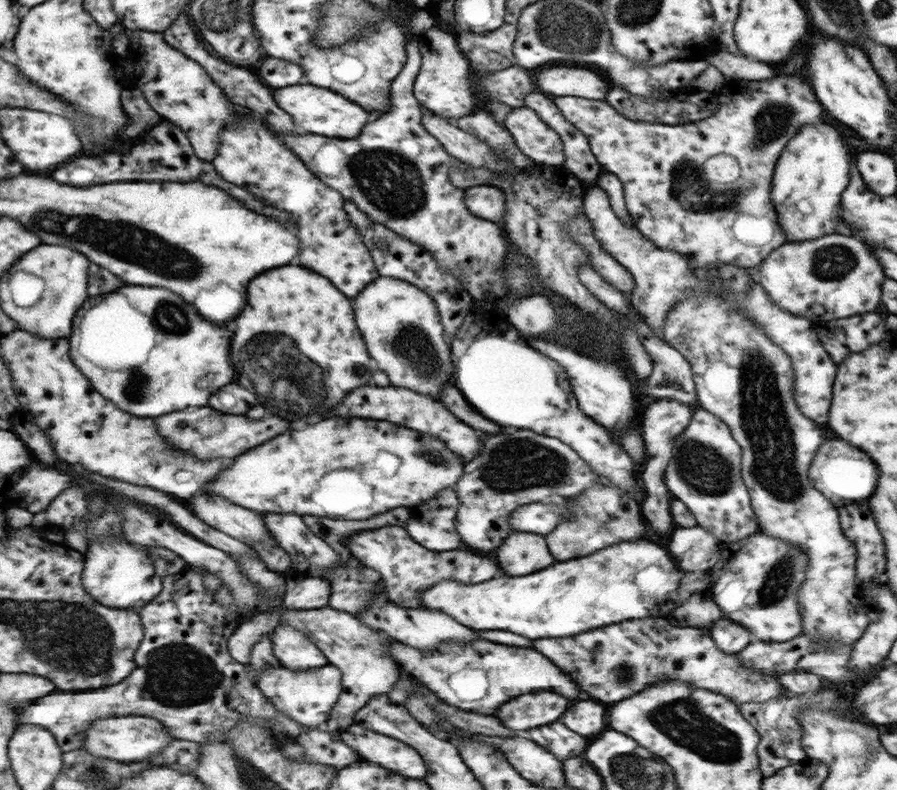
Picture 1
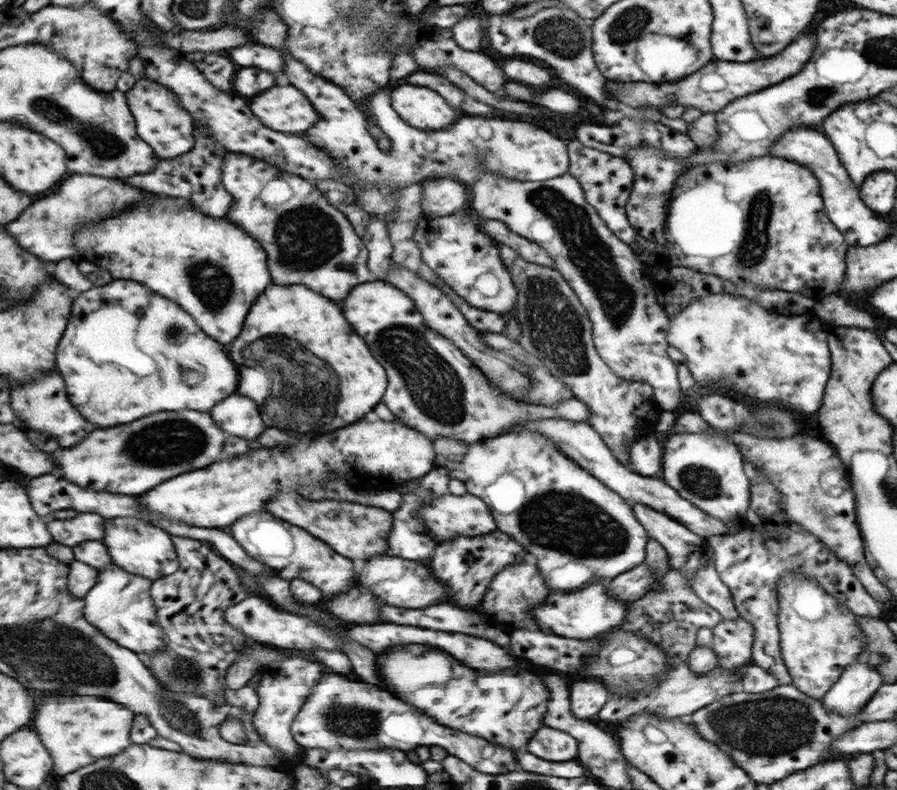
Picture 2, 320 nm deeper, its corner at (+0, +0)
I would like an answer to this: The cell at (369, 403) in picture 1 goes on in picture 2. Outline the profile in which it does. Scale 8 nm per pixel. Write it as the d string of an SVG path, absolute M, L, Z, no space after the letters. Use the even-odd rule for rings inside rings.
M509 431L493 438L485 438L469 444L444 436L436 436L432 442L436 453L436 467L445 468L451 478L460 480L464 484L467 493L480 498L487 505L491 518L494 518L496 530L510 536L517 544L525 548L529 556L534 558L535 563L539 566L540 575L544 577L544 584L547 586L548 592L575 592L578 588L583 588L586 584L597 582L602 578L607 580L616 578L617 575L621 575L625 571L631 571L634 566L639 566L647 558L648 533L645 532L643 526L639 526L637 519L633 518L632 507L629 508L626 501L616 492L593 477L587 470L580 468L575 461L569 460L561 448L544 434L529 431Z

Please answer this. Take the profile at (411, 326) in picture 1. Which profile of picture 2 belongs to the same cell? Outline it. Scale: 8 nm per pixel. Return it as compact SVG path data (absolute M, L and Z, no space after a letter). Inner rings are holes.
M365 282L353 288L349 296L345 296L345 316L349 316L349 324L357 328L359 336L369 340L369 348L373 348L373 356L385 364L385 372L389 372L389 392L385 392L385 406L391 414L399 416L398 420L406 427L420 432L423 436L433 441L436 436L444 436L459 440L465 444L477 442L485 438L493 438L512 430L522 420L547 420L548 418L562 418L575 422L586 422L590 415L585 404L574 397L569 400L551 405L532 405L511 400L501 390L490 383L490 380L478 369L460 350L445 337L425 325L424 317L405 296L401 289L383 282Z

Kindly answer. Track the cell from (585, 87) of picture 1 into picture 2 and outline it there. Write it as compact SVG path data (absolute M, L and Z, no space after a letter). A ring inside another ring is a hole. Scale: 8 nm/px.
M509 60L500 64L503 68L505 78L509 81L515 80L517 83L525 84L525 86L535 86L535 88L545 88L551 84L551 78L555 76L551 71L540 64L533 62L521 62L521 60Z

